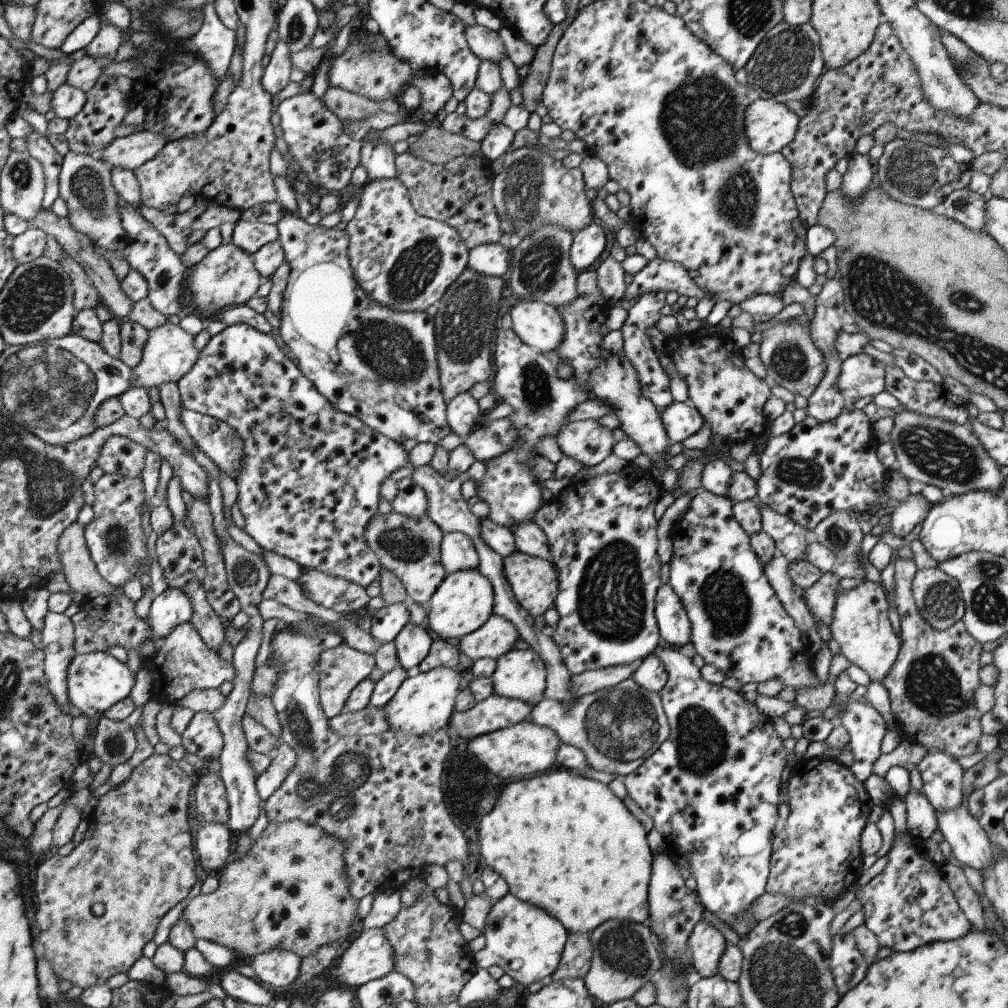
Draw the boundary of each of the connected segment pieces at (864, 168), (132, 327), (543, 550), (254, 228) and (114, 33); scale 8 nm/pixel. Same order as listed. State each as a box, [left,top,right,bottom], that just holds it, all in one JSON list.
[[841,149,874,198],[119,321,149,369],[511,521,551,560],[232,221,279,255],[85,12,122,62]]

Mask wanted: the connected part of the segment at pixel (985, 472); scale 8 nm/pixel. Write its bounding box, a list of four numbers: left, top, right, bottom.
[890,410,1005,496]

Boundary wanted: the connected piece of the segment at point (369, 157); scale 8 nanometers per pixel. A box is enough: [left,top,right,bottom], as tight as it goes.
[360,139,395,181]

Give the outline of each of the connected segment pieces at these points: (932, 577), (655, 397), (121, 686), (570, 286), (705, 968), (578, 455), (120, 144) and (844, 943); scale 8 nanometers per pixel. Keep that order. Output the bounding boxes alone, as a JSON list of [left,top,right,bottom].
[[911,567,965,631],[621,291,674,412],[67,651,135,718],[510,225,578,309],[687,919,726,978],[555,419,617,467],[98,127,166,171],[829,933,870,997]]

